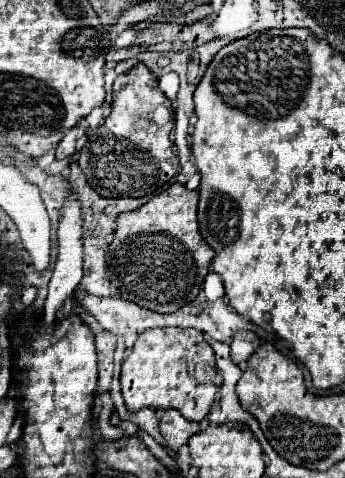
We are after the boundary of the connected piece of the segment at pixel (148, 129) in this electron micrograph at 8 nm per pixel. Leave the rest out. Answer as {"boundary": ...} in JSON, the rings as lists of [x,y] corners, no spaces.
{"boundary":[[[136,64],[126,74],[120,74],[114,80],[114,100],[112,112],[94,134],[88,136],[88,142],[78,154],[78,166],[84,172],[88,184],[104,198],[140,198],[158,192],[172,176],[180,172],[178,158],[172,150],[168,138],[174,120],[166,124],[154,122],[154,110],[166,106],[172,110],[170,100],[158,88],[158,80],[144,66]]]}

